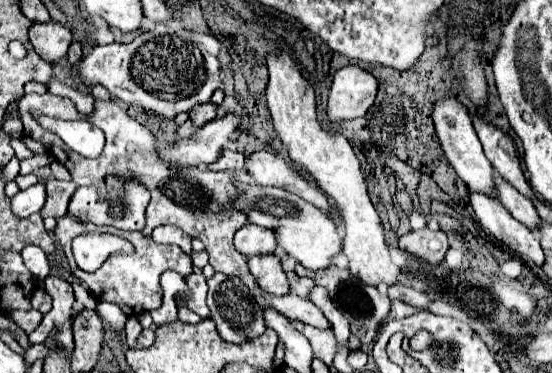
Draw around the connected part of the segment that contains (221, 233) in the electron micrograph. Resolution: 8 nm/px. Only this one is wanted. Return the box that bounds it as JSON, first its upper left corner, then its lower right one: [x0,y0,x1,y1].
[18,92,330,328]

